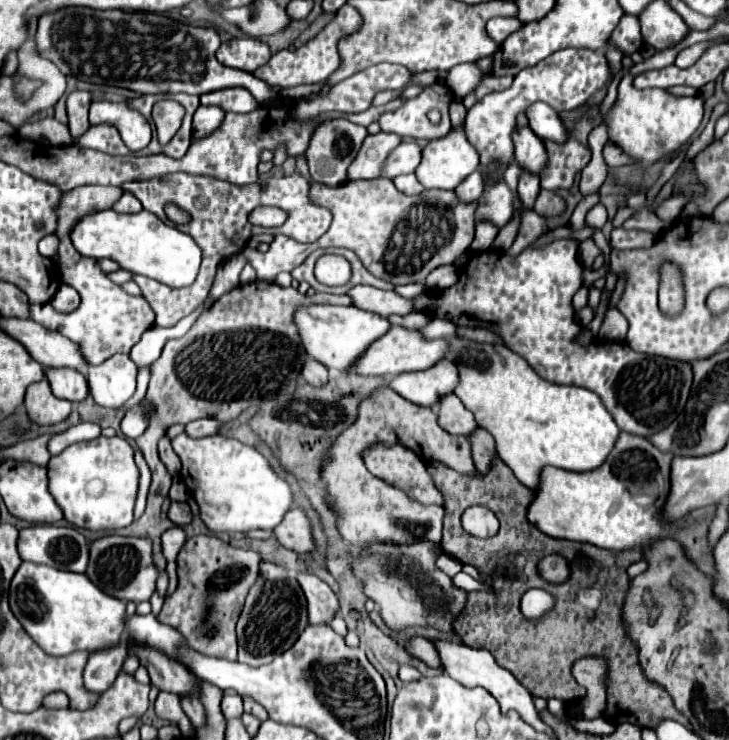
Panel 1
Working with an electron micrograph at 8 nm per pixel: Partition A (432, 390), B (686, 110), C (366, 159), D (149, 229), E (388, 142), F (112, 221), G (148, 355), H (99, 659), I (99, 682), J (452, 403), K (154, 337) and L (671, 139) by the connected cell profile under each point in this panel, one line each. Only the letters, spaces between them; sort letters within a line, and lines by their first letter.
A
B L
C E
D F
G K
H I
J

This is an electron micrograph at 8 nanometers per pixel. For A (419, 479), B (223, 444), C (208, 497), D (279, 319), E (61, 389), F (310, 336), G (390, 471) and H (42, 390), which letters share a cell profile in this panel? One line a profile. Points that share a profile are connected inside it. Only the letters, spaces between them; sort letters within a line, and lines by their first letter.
A G
B C
D
E
F
H

